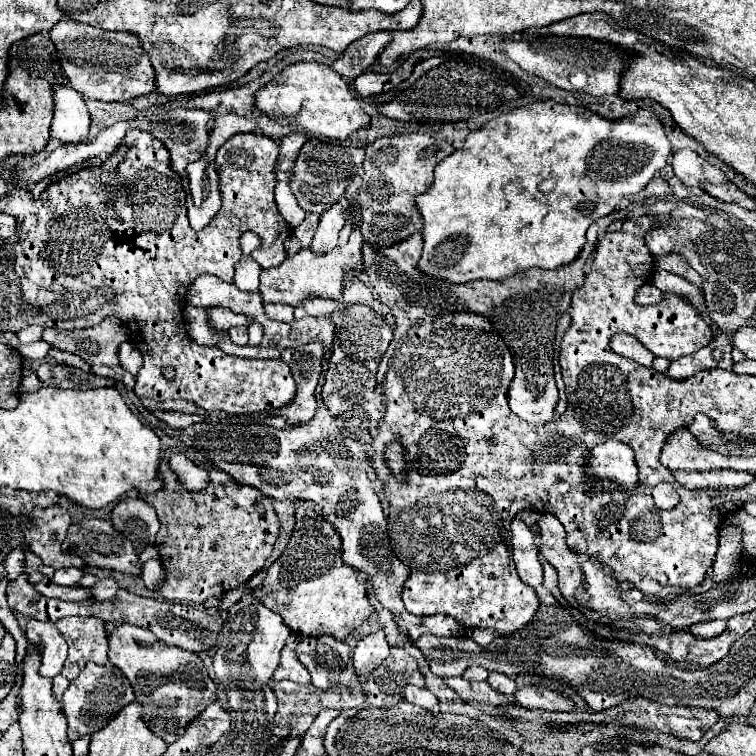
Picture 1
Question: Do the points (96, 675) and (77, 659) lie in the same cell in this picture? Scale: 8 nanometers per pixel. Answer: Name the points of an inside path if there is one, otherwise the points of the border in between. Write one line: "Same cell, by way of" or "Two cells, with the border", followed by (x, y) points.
Two cells, with the border (70, 681), (75, 680), (79, 676), (87, 662), (103, 665), (107, 664), (108, 661)

